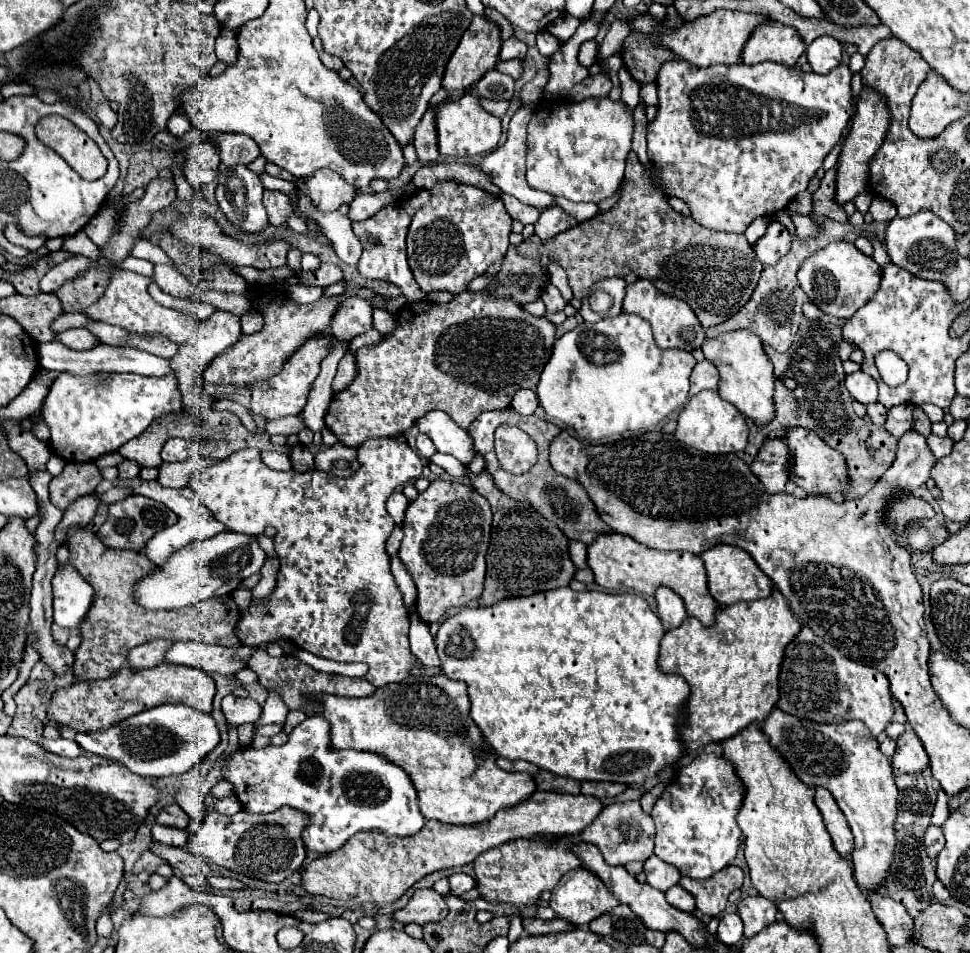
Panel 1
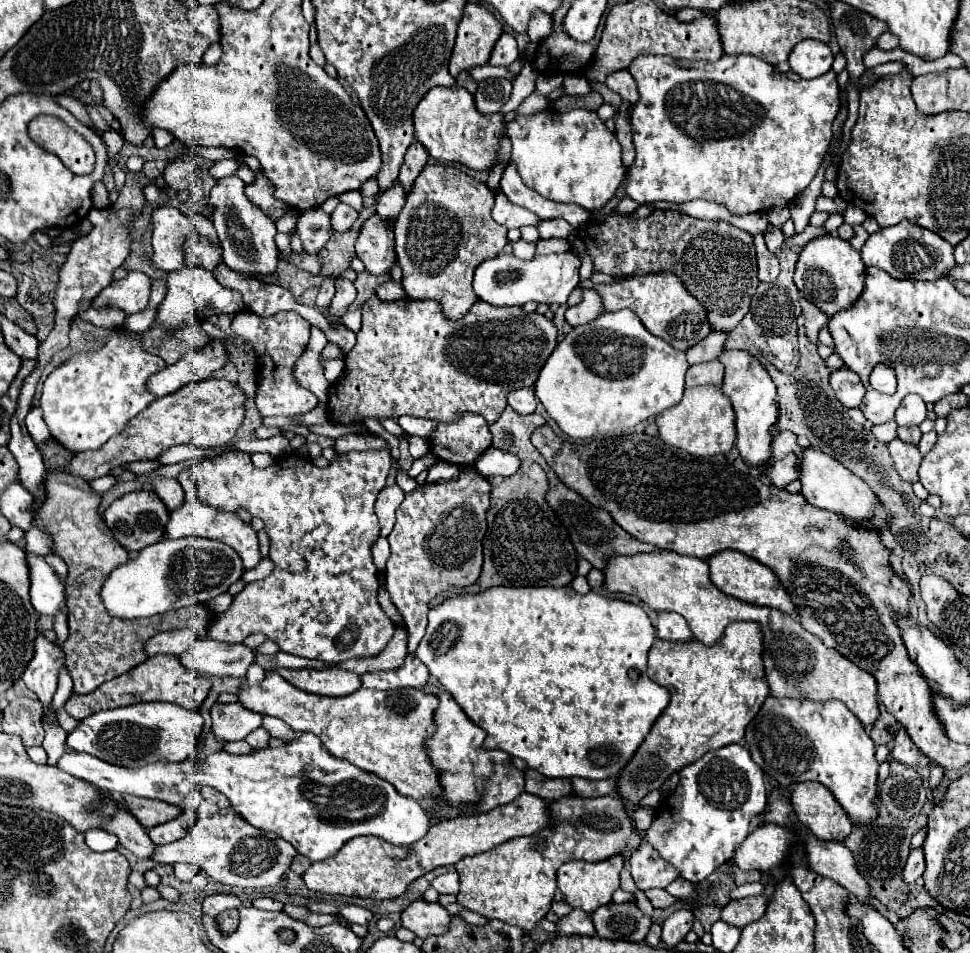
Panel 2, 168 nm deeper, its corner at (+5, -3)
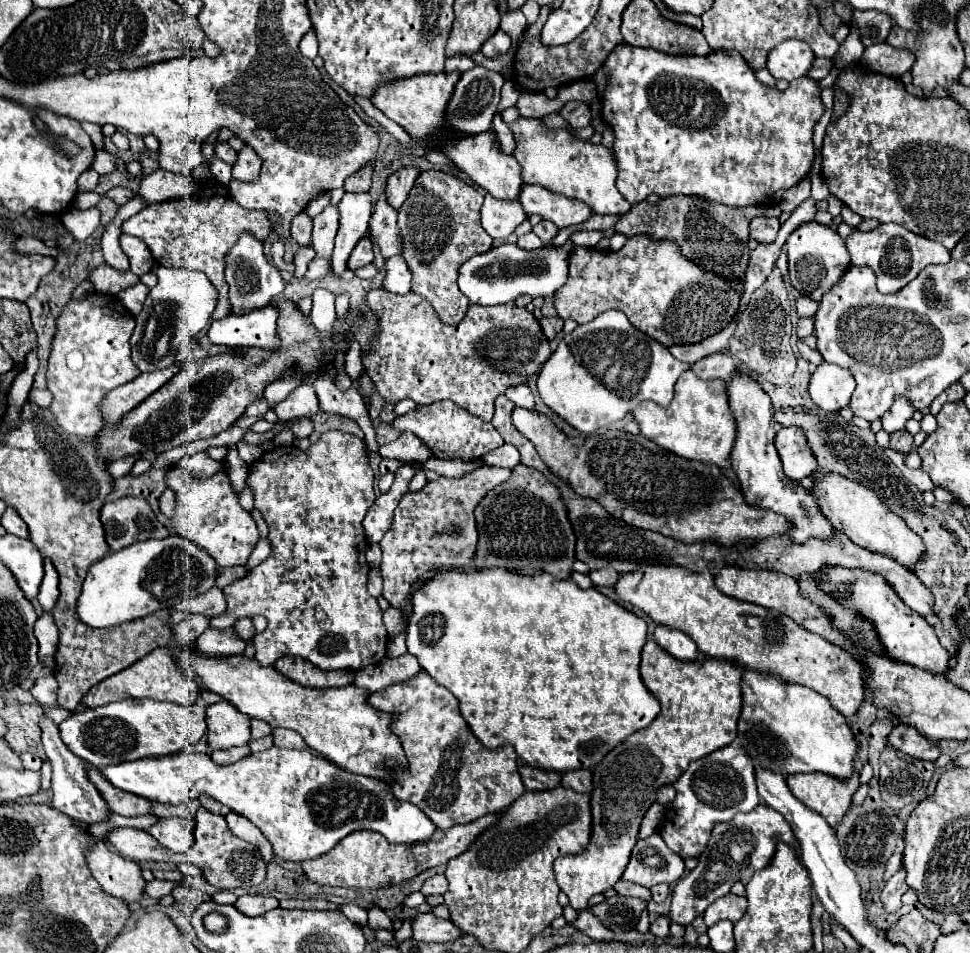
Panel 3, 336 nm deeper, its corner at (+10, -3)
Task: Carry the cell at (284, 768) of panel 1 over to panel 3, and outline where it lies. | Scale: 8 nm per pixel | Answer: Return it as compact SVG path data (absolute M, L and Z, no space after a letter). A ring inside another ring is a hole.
M273 746L229 766L217 766L209 754L185 750L173 756L105 766L99 772L119 790L151 802L181 804L197 798L197 794L215 798L249 818L271 842L275 856L293 862L319 858L357 830L379 832L391 844L427 842L437 830L415 804L399 802L387 782L347 772L309 750L279 750Z

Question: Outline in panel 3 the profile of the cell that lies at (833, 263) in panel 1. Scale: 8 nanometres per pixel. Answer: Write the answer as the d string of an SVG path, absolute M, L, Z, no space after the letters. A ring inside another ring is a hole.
M809 222L799 226L787 238L787 254L789 254L789 278L791 284L807 298L821 302L821 298L843 278L847 268L851 266L849 252L841 236L819 222Z

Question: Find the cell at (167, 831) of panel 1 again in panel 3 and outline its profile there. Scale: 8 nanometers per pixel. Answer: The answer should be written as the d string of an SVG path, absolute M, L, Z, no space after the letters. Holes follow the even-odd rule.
M171 816L171 818L161 818L147 832L155 840L159 840L165 848L173 852L187 852L193 844L193 830L195 830L193 820L183 816Z

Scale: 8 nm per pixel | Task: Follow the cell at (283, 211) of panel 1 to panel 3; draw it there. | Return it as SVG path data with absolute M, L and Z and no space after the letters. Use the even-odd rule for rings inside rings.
M249 146L239 152L239 160L233 166L233 180L237 182L257 182L261 172L261 160Z

